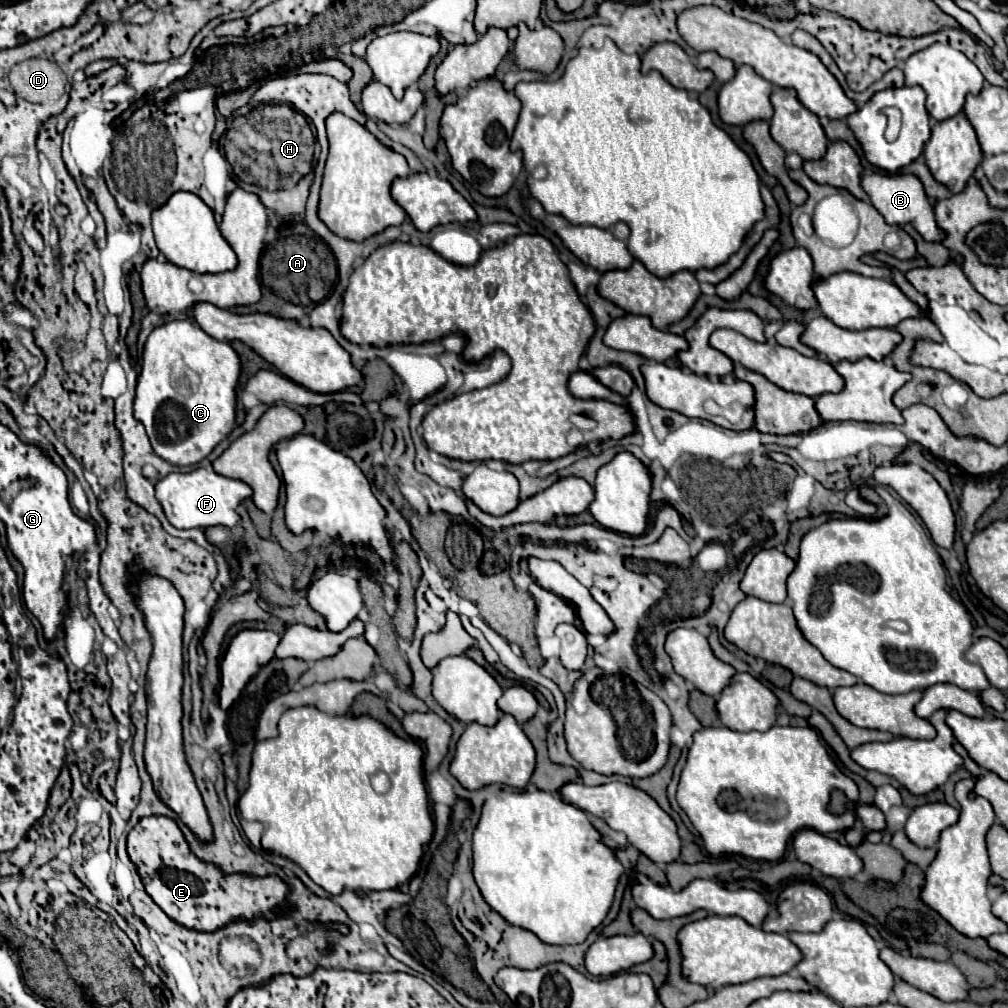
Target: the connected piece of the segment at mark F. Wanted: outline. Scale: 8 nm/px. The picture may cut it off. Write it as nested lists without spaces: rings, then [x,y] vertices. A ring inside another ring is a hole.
[[[197,468],[189,474],[169,474],[167,478],[157,482],[155,490],[167,520],[175,528],[209,528],[209,526],[233,528],[239,522],[239,514],[235,512],[237,506],[253,494],[245,482],[225,478],[215,472],[207,472],[205,468]]]

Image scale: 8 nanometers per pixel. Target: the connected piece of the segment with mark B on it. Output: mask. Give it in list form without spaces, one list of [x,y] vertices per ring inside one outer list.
[[[867,174],[861,180],[863,190],[869,194],[871,204],[881,212],[887,224],[909,224],[913,222],[915,230],[927,240],[927,242],[941,242],[943,232],[935,222],[935,214],[931,214],[931,204],[927,200],[927,194],[923,190],[921,180],[913,174]]]

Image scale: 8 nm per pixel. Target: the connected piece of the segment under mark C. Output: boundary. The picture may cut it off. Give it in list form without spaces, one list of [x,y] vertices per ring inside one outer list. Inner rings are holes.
[[[173,320],[169,324],[155,328],[149,334],[145,344],[143,370],[137,382],[137,396],[135,396],[135,418],[145,424],[145,430],[155,454],[175,466],[199,464],[205,456],[209,456],[211,450],[219,442],[223,442],[235,426],[235,402],[237,402],[235,386],[239,380],[239,374],[241,374],[241,360],[237,352],[227,342],[215,340],[209,334],[205,334],[195,322]],[[177,360],[183,360],[187,372],[189,370],[195,372],[197,378],[195,380],[191,378],[183,380],[183,376],[181,380],[175,378],[173,366]]]

